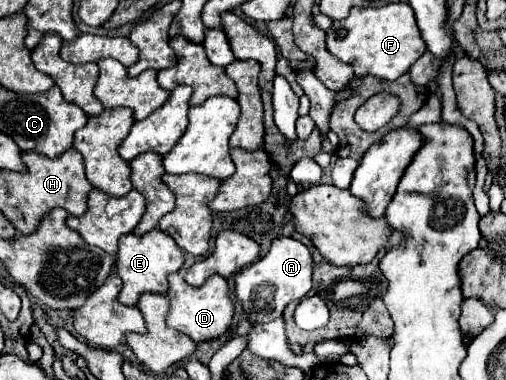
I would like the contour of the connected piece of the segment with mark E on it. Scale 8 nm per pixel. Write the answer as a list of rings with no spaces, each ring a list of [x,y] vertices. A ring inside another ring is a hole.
[[[154,229],[142,237],[136,237],[134,233],[124,235],[118,245],[116,253],[116,267],[118,277],[124,281],[124,287],[118,295],[118,301],[122,305],[134,307],[144,293],[166,293],[168,291],[168,275],[178,273],[184,265],[184,253],[176,245],[176,241],[162,233],[160,229]]]

